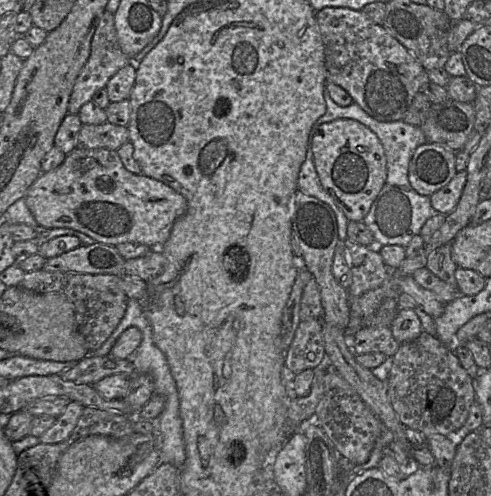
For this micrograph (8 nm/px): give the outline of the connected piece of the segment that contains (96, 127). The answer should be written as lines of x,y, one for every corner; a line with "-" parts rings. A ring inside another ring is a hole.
106,121
102,124
83,124
78,134
77,147
117,150
128,141
129,131
126,126

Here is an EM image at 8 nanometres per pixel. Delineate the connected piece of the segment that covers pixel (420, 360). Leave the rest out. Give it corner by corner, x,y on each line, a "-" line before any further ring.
423,331
416,339
400,344
393,356
393,364
386,380
388,397
401,422
407,428
418,428
425,433
447,435
464,426
475,400
473,378
461,366
456,354
437,336

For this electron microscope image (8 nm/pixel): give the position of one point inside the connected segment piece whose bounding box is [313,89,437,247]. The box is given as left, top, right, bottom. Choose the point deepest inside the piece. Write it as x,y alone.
398,213

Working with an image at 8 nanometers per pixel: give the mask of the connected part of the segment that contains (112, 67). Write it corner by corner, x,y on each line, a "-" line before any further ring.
105,10
99,21
91,41
90,56
75,81
68,103
68,113
78,114
82,105
91,101
95,92
106,87
110,78
131,61
119,45
114,17
115,12

